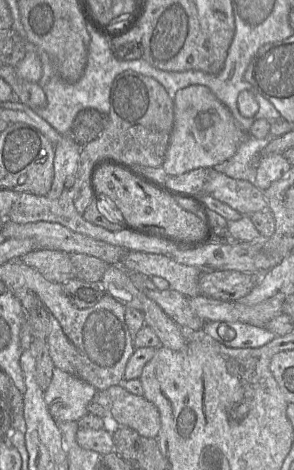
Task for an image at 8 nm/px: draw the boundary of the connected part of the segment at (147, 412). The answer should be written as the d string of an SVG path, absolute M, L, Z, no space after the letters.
M121 384L107 390L111 400L109 422L135 430L141 437L156 438L161 422L156 406L143 395L128 392Z

